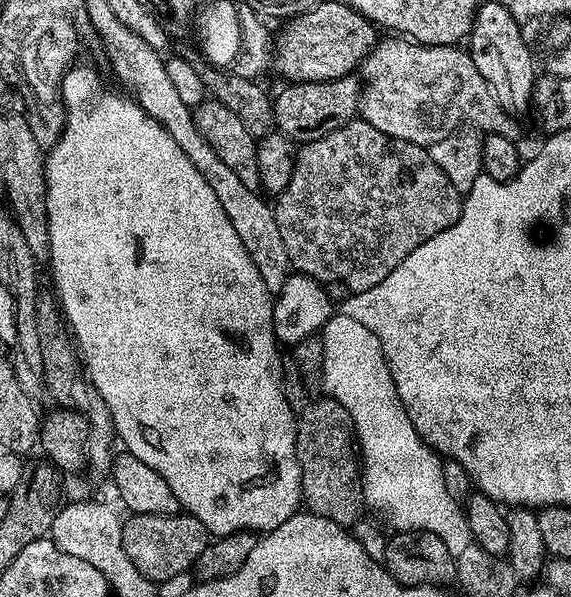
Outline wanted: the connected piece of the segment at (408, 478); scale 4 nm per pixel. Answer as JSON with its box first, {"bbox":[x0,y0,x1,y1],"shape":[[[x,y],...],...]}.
{"bbox":[321,313,473,555],"shape":[[[335,313],[324,324],[321,330],[323,348],[325,349],[325,369],[323,370],[323,391],[332,399],[336,399],[346,409],[351,418],[353,439],[357,444],[357,454],[361,460],[363,476],[363,501],[368,508],[376,511],[376,516],[384,515],[395,526],[396,532],[428,531],[441,541],[445,541],[451,555],[460,555],[469,549],[473,542],[469,533],[467,516],[460,500],[449,497],[449,489],[445,489],[445,473],[443,459],[413,429],[413,421],[409,421],[409,413],[405,413],[405,405],[397,393],[397,385],[393,385],[393,373],[389,373],[389,365],[385,361],[385,353],[377,341],[375,332],[367,325],[353,321],[348,313]]]}

